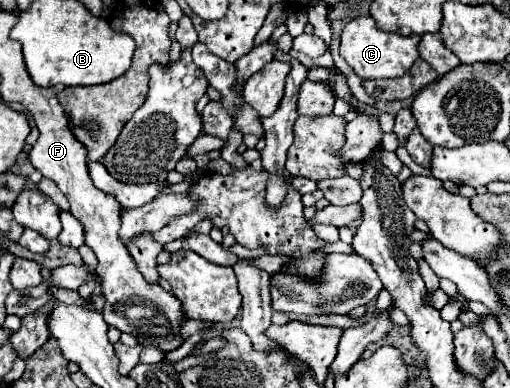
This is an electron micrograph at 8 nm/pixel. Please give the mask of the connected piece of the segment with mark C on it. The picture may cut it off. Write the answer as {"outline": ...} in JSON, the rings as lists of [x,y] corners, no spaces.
{"outline":[[[356,16],[342,30],[340,56],[364,80],[398,78],[418,60],[418,42],[420,36],[400,36],[392,32],[382,32],[376,28],[376,22],[370,16]]]}

